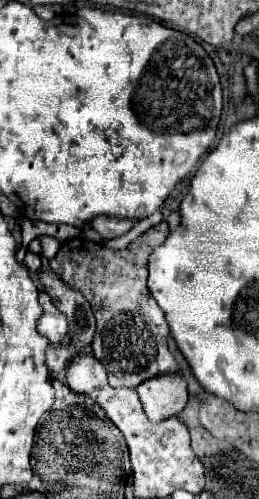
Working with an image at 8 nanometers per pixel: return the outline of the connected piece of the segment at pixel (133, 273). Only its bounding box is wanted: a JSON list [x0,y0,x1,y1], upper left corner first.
[49,238,177,388]

